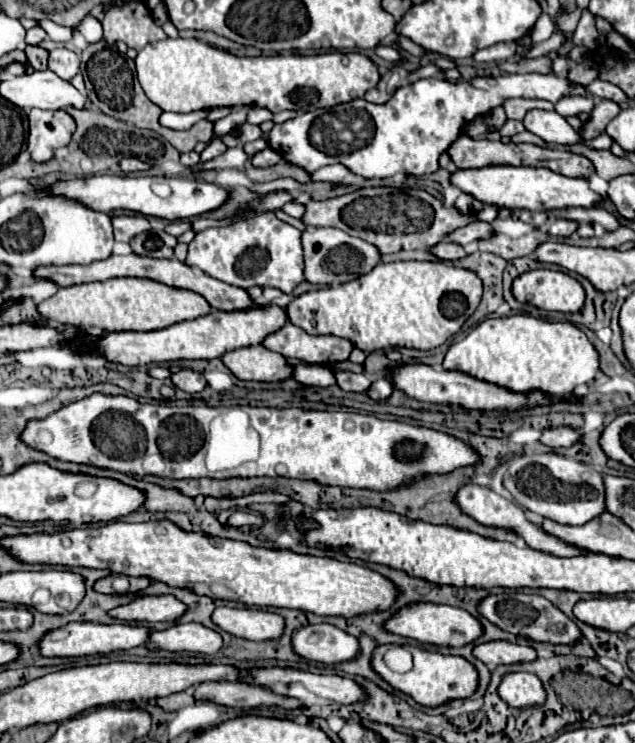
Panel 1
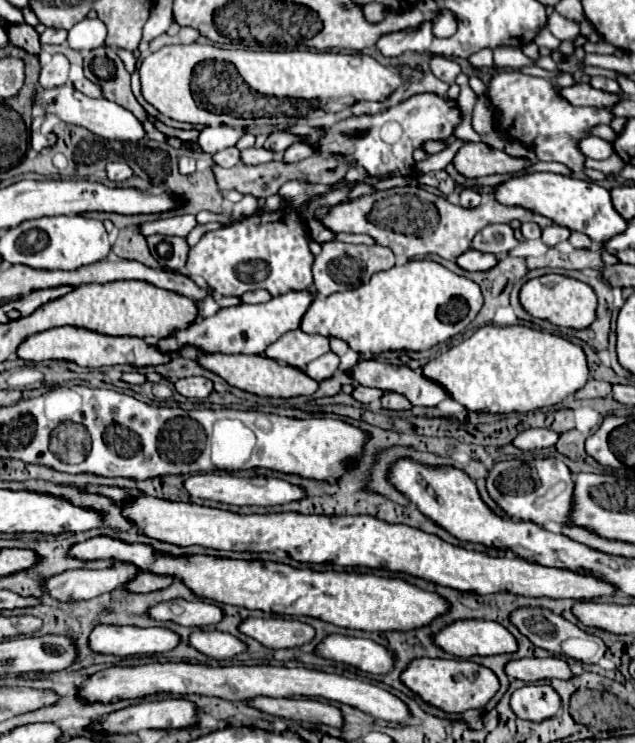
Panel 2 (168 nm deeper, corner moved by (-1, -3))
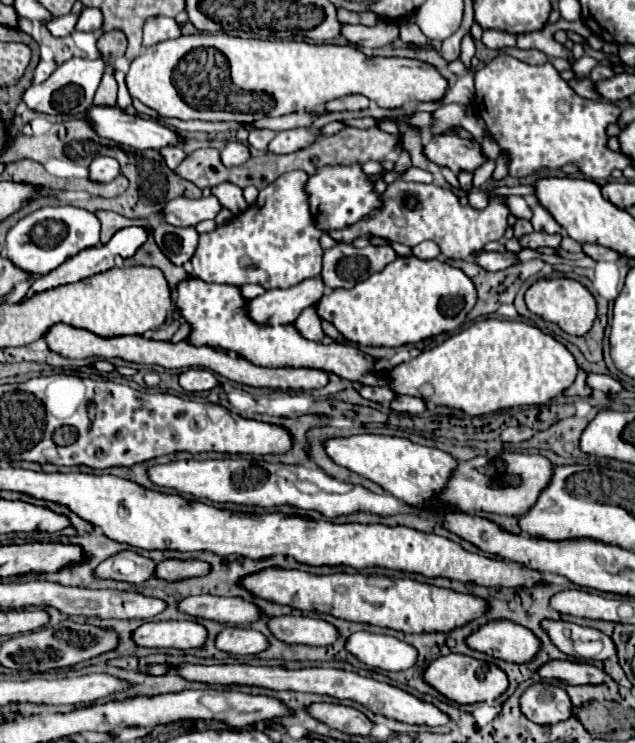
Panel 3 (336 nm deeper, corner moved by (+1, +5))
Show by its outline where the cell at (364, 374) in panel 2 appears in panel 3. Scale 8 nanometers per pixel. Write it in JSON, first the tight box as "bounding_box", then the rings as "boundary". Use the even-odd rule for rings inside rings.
{"bounding_box":[172,277,392,387],"boundary":[[[190,277],[178,285],[178,291],[172,297],[174,297],[174,305],[192,325],[192,335],[190,335],[192,345],[232,349],[232,351],[238,351],[244,359],[262,367],[310,367],[310,369],[322,369],[326,373],[334,373],[348,381],[358,381],[362,385],[378,385],[378,387],[390,385],[388,375],[392,369],[384,367],[376,371],[374,369],[376,359],[372,355],[366,355],[354,345],[312,343],[304,339],[292,325],[264,327],[264,325],[252,323],[248,315],[244,315],[246,299],[242,299],[238,287],[220,287],[220,285],[204,283],[202,279]]]}

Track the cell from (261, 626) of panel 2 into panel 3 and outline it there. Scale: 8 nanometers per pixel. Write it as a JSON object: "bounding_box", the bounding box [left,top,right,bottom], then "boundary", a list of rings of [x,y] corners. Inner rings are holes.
{"bounding_box":[268,615,338,645],"boundary":[[[294,615],[270,617],[268,629],[276,639],[284,643],[330,645],[338,639],[338,631],[330,623],[314,617],[294,617]]]}

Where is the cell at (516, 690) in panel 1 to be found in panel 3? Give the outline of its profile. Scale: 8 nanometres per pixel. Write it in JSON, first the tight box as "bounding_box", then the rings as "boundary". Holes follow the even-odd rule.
{"bounding_box":[520,683,572,725],"boundary":[[[534,683],[520,697],[520,711],[538,725],[552,725],[568,719],[572,703],[568,693],[552,683]]]}

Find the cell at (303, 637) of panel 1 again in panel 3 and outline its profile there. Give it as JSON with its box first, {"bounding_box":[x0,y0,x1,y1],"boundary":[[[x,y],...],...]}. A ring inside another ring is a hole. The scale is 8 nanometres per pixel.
{"bounding_box":[346,633,416,671],"boundary":[[[352,633],[346,641],[346,651],[356,655],[368,667],[384,671],[404,671],[416,663],[416,649],[396,637],[378,633]]]}

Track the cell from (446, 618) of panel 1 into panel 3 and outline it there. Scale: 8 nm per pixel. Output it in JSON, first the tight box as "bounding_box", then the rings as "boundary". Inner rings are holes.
{"bounding_box":[466,621,540,663],"boundary":[[[488,621],[466,637],[466,645],[512,663],[528,663],[540,649],[540,641],[532,631],[508,621]]]}

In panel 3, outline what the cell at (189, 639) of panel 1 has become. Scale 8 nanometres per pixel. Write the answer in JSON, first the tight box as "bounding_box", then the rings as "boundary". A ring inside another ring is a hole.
{"bounding_box":[216,627,268,655],"boundary":[[[224,627],[216,637],[216,649],[232,655],[254,655],[264,651],[268,641],[260,631],[244,627]]]}

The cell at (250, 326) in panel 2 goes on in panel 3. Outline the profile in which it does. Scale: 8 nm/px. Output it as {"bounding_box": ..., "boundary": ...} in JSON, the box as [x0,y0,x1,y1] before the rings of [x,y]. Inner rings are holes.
{"bounding_box":[246,277,326,325],"boundary":[[[320,277],[306,279],[288,289],[270,289],[246,303],[248,317],[258,325],[290,325],[310,305],[314,305],[326,287]]]}

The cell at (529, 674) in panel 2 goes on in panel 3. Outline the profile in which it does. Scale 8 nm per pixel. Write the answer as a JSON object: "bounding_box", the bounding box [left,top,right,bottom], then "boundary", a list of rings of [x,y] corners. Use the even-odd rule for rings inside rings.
{"bounding_box":[538,661,604,685],"boundary":[[[548,661],[538,669],[538,675],[542,679],[562,681],[566,685],[584,685],[584,683],[602,683],[604,671],[584,663],[584,661]]]}

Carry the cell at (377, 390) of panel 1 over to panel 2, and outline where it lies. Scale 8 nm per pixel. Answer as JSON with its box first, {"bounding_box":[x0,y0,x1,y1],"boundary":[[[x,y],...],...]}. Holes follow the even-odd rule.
{"bounding_box":[382,393,412,411],"boundary":[[[386,393],[382,397],[382,407],[390,409],[390,411],[406,411],[406,409],[412,409],[412,403],[406,397],[402,397],[402,395]]]}

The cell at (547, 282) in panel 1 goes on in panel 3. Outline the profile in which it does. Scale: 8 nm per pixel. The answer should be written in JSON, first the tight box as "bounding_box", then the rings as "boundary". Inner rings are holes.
{"bounding_box":[524,277,596,335],"boundary":[[[558,277],[558,279],[538,279],[524,295],[526,305],[532,313],[540,315],[546,321],[560,325],[570,335],[584,335],[596,319],[596,299],[594,295],[576,279]]]}

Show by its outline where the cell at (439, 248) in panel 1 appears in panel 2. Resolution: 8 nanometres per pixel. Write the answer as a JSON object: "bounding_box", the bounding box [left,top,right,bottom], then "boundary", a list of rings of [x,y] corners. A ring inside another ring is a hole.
{"bounding_box":[456,249,498,271],"boundary":[[[470,249],[470,251],[466,251],[464,255],[460,255],[460,257],[456,259],[456,263],[458,263],[462,269],[466,269],[466,271],[488,271],[488,269],[492,269],[492,267],[498,263],[498,259],[496,259],[496,255]]]}

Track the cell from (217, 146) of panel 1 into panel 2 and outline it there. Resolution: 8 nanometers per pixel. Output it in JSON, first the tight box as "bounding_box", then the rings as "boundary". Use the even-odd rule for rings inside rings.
{"bounding_box":[214,147,240,167],"boundary":[[[228,147],[214,155],[214,163],[220,167],[234,167],[240,163],[240,151],[236,147]]]}

